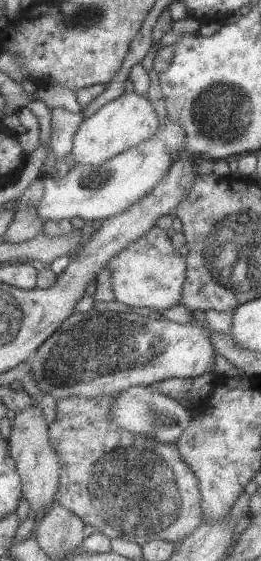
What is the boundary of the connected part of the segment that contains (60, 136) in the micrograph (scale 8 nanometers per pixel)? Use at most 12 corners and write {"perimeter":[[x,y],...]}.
{"perimeter":[[52,109],[57,178],[71,168],[64,161],[83,121],[81,113]]}

